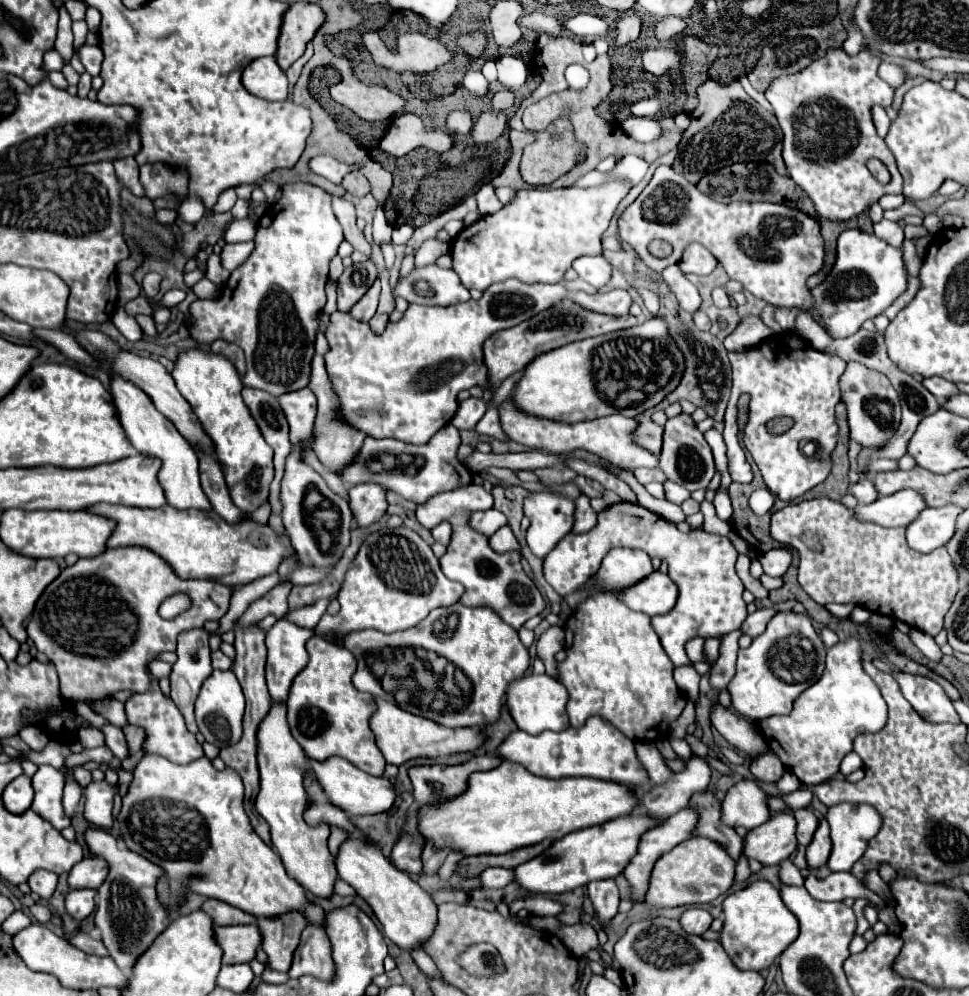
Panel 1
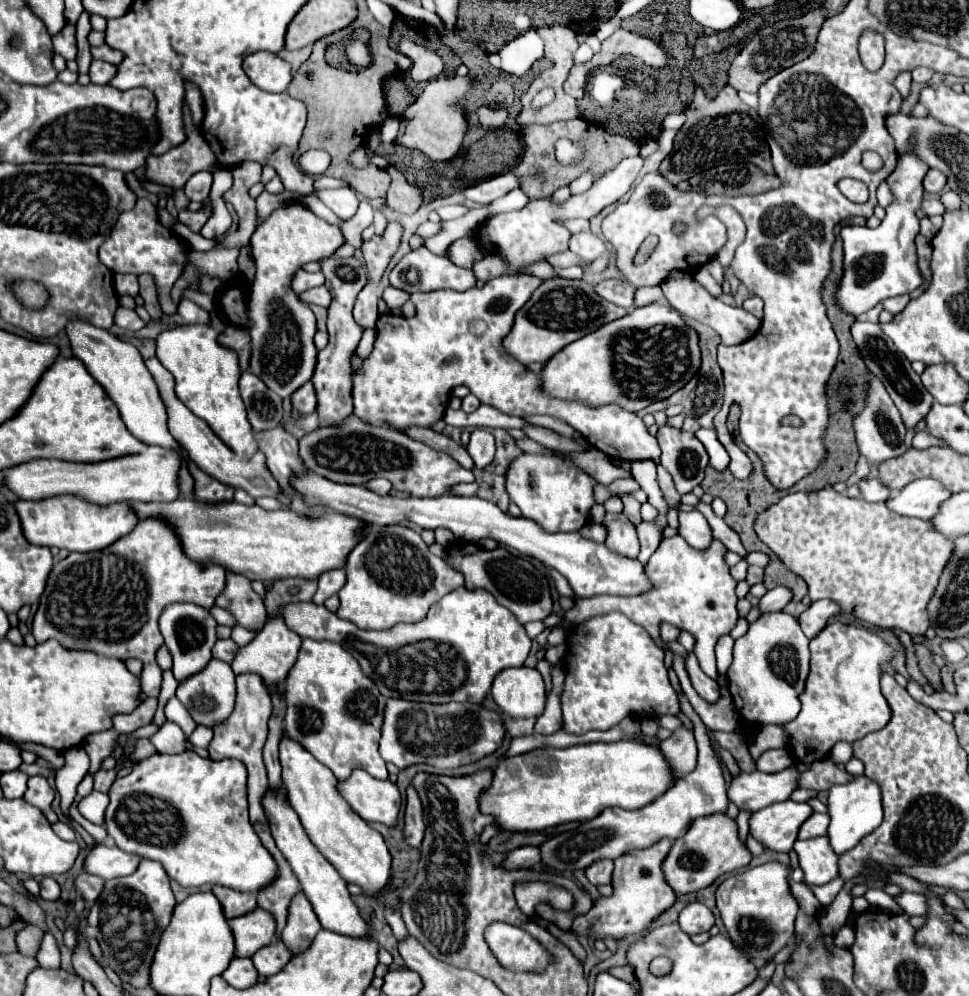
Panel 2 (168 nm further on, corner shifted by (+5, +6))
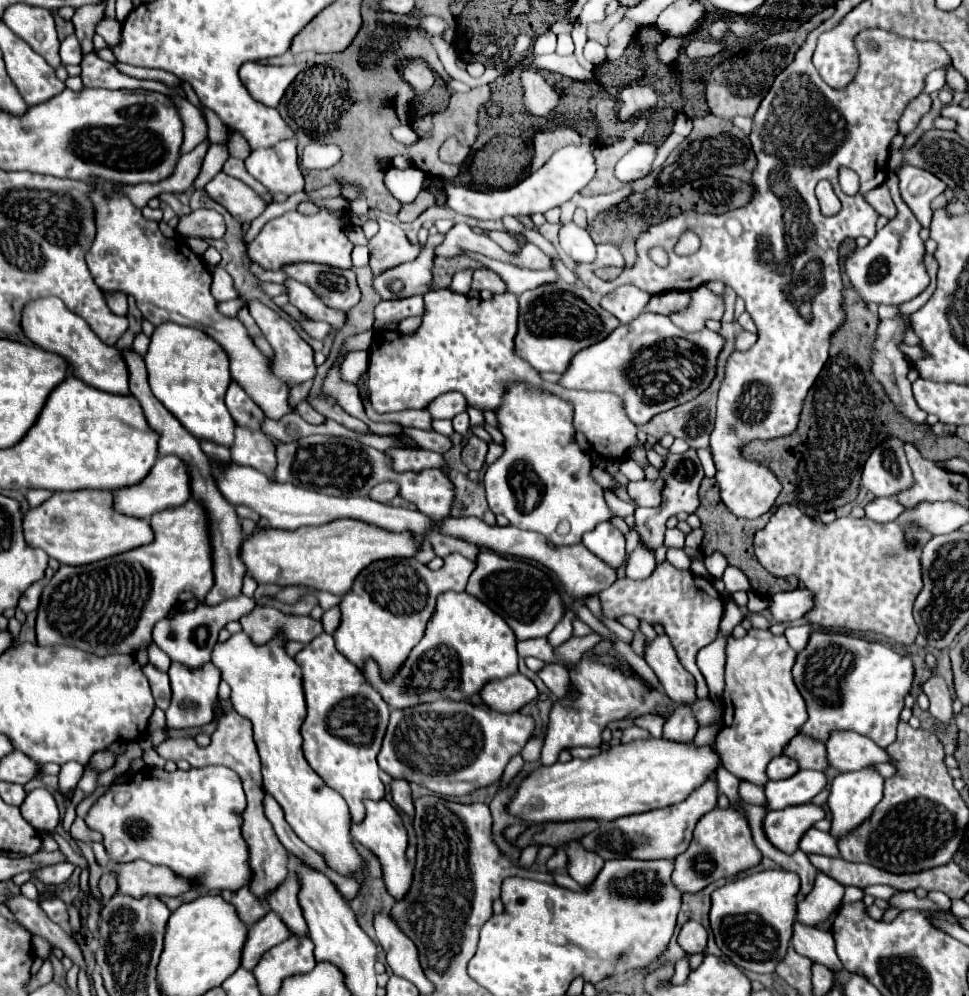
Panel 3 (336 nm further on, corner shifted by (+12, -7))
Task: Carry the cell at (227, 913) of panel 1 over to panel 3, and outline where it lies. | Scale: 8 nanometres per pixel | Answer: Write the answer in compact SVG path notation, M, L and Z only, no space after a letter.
M242 886L238 892L224 890L222 896L224 896L224 900L228 900L230 904L236 906L238 916L240 916L248 926L252 926L254 922L258 922L262 916L268 914L268 906L266 906L258 896L254 896L248 886Z

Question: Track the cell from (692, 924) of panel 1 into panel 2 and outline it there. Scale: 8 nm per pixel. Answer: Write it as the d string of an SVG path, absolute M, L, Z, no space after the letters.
M695 901L689 903L687 907L683 907L683 911L679 913L679 927L687 933L687 935L695 935L695 933L703 933L709 931L713 927L715 919L709 907L705 907L703 903Z

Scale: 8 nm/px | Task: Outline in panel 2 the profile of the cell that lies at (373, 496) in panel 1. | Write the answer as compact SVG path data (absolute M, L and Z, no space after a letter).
M371 479L365 487L377 495L387 495L391 491L391 483L387 479Z

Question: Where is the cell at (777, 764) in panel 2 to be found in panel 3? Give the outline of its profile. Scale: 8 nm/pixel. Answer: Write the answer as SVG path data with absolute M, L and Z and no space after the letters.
M778 756L778 758L774 758L768 764L766 772L768 772L770 780L782 780L782 778L794 776L798 770L800 770L800 766L798 766L798 762L794 758L790 758L790 756Z

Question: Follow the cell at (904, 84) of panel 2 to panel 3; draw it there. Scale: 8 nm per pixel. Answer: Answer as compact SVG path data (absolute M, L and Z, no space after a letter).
M920 94L916 100L912 100L912 102L906 106L906 110L904 110L902 118L900 118L900 134L910 134L910 132L918 126L920 118L922 118L930 108L932 108L932 98L930 98L928 94Z

